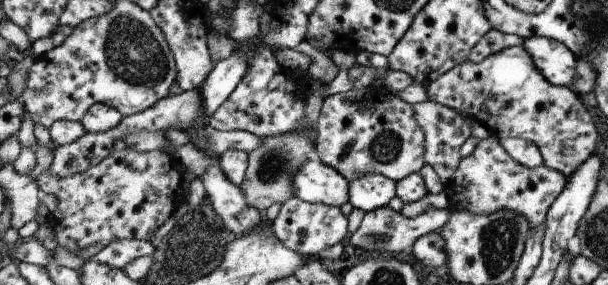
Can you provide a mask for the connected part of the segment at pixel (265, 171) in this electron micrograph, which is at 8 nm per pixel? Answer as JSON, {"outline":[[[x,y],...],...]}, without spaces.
{"outline":[[[322,84],[319,89],[307,99],[306,117],[304,125],[296,133],[286,133],[286,135],[275,135],[263,137],[262,143],[258,145],[256,151],[250,151],[249,166],[244,183],[240,185],[248,205],[255,207],[258,211],[265,212],[274,203],[284,204],[288,199],[296,196],[294,189],[294,177],[296,173],[308,163],[308,159],[315,156],[317,145],[314,139],[318,137],[318,121],[321,111],[328,95],[326,95],[326,84]]]}

